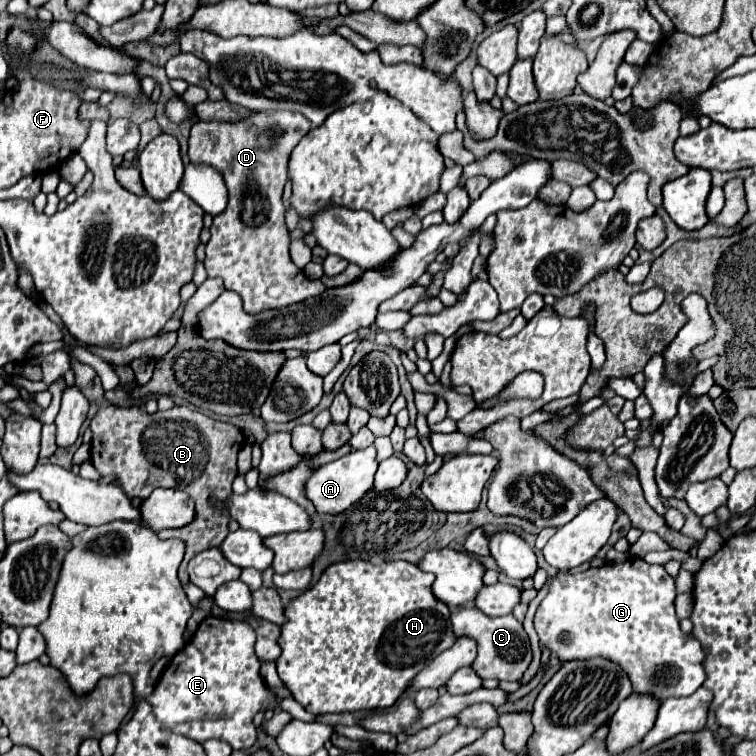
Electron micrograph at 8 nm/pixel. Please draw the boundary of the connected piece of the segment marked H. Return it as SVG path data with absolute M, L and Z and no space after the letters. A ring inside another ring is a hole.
M344 561L344 563L336 563L330 565L324 575L320 577L320 581L316 585L312 585L308 591L304 591L300 597L296 597L288 607L286 607L286 623L282 625L282 637L280 637L280 647L282 647L282 655L276 659L278 665L278 675L284 681L284 685L290 689L292 697L310 713L318 715L318 713L344 713L344 711L364 711L364 709L384 709L396 703L396 699L410 687L412 679L436 657L440 655L444 649L452 647L456 637L452 633L452 623L450 623L450 607L436 599L436 595L432 593L432 583L434 583L434 575L422 571L418 565L408 563L408 561L388 561L388 563L380 563L380 565L372 565L370 561Z

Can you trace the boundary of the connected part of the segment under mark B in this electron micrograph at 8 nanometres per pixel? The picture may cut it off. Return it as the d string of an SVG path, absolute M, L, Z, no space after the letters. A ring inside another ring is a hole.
M72 359L72 369L76 373L76 385L80 387L80 391L88 397L88 401L98 405L98 413L94 415L94 419L90 421L90 429L92 429L92 449L90 449L90 461L96 467L96 471L102 477L114 477L112 483L120 485L124 489L124 493L132 499L132 497L147 498L156 488L178 487L180 491L188 493L196 505L196 513L192 523L180 527L180 529L166 529L160 531L158 537L160 539L170 539L170 537L178 537L186 541L186 555L184 561L178 569L178 578L184 584L190 583L190 577L187 573L187 566L192 557L198 551L204 551L206 547L214 547L220 545L226 535L228 535L228 515L216 515L216 511L212 511L212 505L208 505L208 495L212 491L216 491L216 495L228 495L232 491L232 481L238 475L236 471L236 457L238 451L242 449L242 445L246 443L246 435L242 433L240 427L232 425L232 423L224 423L224 421L216 421L210 419L206 415L202 415L200 411L192 411L184 405L174 405L168 411L156 411L156 413L146 413L142 407L118 407L112 405L106 397L104 397L104 389L100 385L100 379L96 375L96 371L90 365L82 365L78 361Z

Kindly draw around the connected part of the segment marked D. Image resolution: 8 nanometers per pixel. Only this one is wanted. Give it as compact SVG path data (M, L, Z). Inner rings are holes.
M260 111L238 123L200 121L192 125L188 139L190 163L194 165L204 163L214 167L224 177L230 193L228 207L214 217L214 223L210 227L210 241L206 243L204 265L208 277L222 277L224 287L236 291L242 297L246 313L288 307L304 299L316 297L326 289L322 281L312 281L304 277L302 269L296 271L296 265L290 259L290 237L284 223L286 207L282 201L282 193L288 179L288 157L308 129L310 129L308 119L302 113L292 111Z

